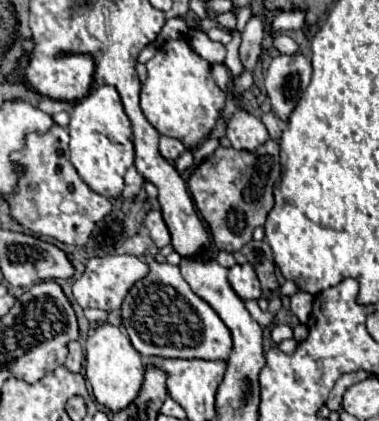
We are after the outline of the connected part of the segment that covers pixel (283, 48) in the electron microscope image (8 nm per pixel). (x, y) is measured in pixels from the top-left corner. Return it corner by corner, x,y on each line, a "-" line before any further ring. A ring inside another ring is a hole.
277,34
273,38
273,46
281,52
281,54
297,54
299,52
299,46
295,44
295,40
291,40
289,36
285,34

